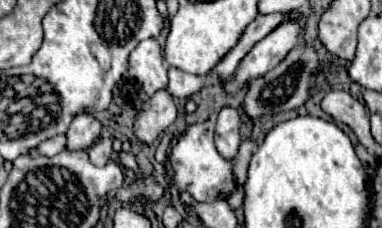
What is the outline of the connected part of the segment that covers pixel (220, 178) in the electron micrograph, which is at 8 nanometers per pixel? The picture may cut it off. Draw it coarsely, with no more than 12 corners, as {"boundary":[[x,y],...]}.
{"boundary":[[215,120],[191,124],[169,158],[173,182],[197,202],[237,188],[217,152]]}

